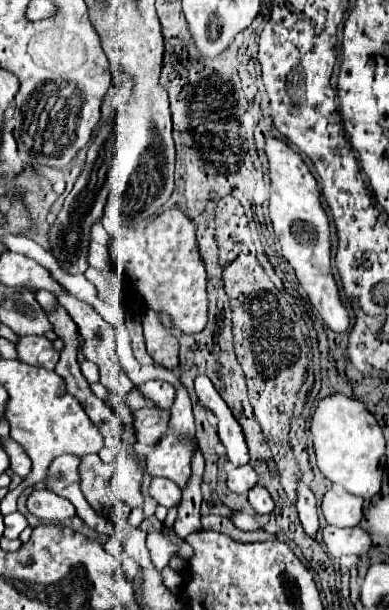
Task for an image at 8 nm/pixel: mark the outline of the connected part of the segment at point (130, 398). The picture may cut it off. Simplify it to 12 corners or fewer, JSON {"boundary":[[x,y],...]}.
{"boundary":[[136,387],[126,395],[130,409],[146,407],[144,395]]}

